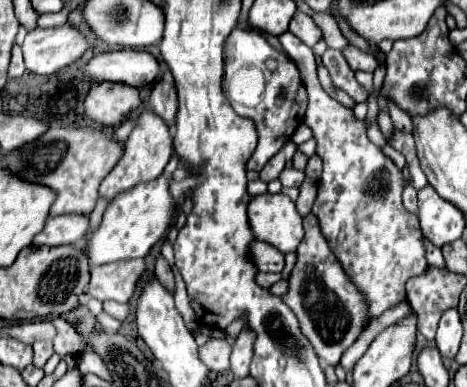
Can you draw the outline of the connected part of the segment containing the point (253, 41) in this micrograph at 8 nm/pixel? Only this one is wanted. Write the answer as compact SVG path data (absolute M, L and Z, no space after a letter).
M235 29L225 43L223 91L235 113L255 123L259 143L247 163L247 169L261 171L265 163L291 139L293 131L305 117L307 91L301 83L297 65L287 53L279 53L277 49L273 49L261 33Z

